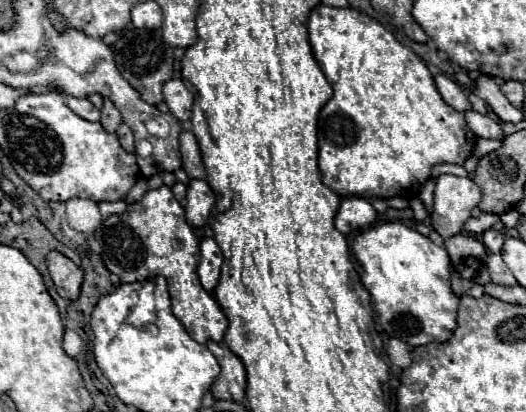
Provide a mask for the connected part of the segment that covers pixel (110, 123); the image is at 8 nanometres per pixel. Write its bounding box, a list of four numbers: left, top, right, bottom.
[101,99,121,133]

